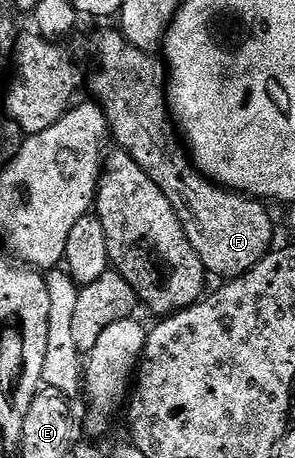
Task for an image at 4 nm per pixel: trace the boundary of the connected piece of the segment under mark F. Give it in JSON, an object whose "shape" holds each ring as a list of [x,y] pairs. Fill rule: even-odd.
{"shape":[[[120,29],[101,30],[93,38],[93,67],[87,70],[87,90],[89,86],[90,92],[94,94],[90,95],[109,121],[112,141],[117,141],[116,145],[126,150],[131,160],[135,160],[135,164],[139,164],[139,168],[143,168],[143,172],[147,172],[147,176],[155,180],[159,192],[163,192],[163,196],[171,200],[171,208],[175,208],[183,224],[183,232],[187,232],[191,248],[199,252],[199,260],[203,260],[206,271],[210,275],[222,274],[222,279],[225,280],[238,278],[255,268],[255,264],[259,264],[259,260],[263,260],[274,249],[275,223],[271,220],[264,201],[238,194],[235,190],[226,190],[216,182],[209,181],[186,155],[184,158],[180,154],[182,143],[171,125],[171,111],[167,105],[167,70],[153,57],[150,51],[135,48],[135,44],[128,42]]]}

